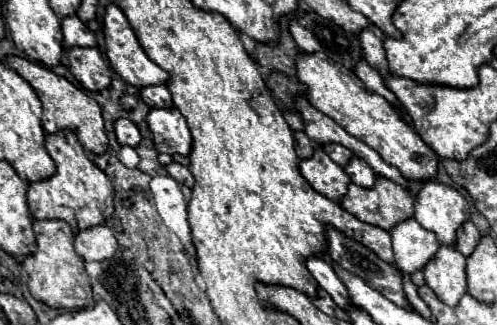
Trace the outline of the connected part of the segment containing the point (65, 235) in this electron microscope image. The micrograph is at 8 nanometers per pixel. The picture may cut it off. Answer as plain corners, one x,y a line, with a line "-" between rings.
33,221
33,231
37,237
37,251
27,255
21,263
21,281
29,287
31,295
57,309
81,309
93,305
89,277
85,273
85,261
75,253
73,229
65,221

